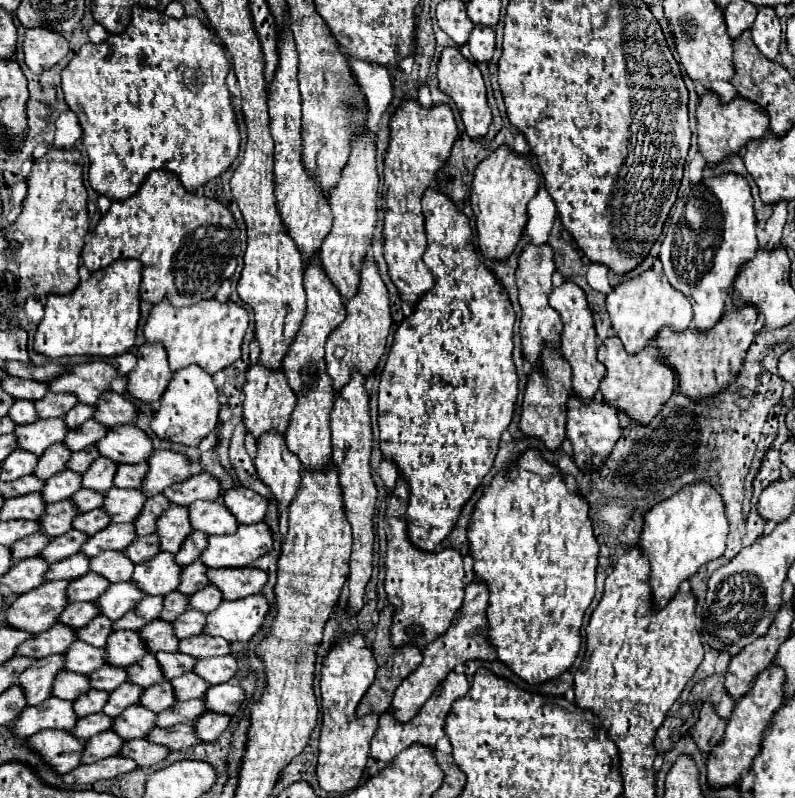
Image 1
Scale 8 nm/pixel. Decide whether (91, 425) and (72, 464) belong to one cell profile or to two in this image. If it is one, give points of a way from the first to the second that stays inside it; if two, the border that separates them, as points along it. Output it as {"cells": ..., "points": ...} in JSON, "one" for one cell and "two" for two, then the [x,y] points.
{"cells":"two","points":[[73,452],[79,452],[84,450],[84,448],[96,445]]}

